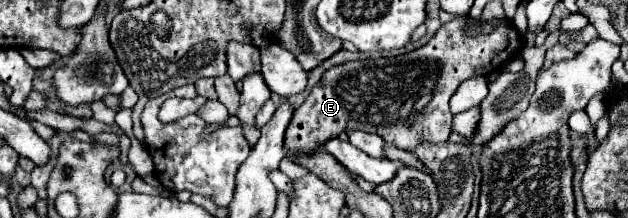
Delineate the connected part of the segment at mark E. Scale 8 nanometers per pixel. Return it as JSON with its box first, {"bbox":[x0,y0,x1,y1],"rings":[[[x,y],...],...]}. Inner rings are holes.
{"bbox":[286,17,522,153],"rings":[[[466,17],[444,23],[420,49],[396,57],[348,61],[324,71],[306,101],[294,111],[286,129],[286,149],[290,149],[290,153],[298,149],[316,149],[316,145],[338,137],[346,129],[376,133],[384,137],[386,143],[410,153],[424,141],[448,141],[452,123],[448,101],[458,85],[470,77],[486,77],[500,69],[504,61],[508,63],[514,59],[522,49],[520,33],[508,25],[508,21],[490,35],[478,37],[468,37],[464,33],[464,23]]]}

